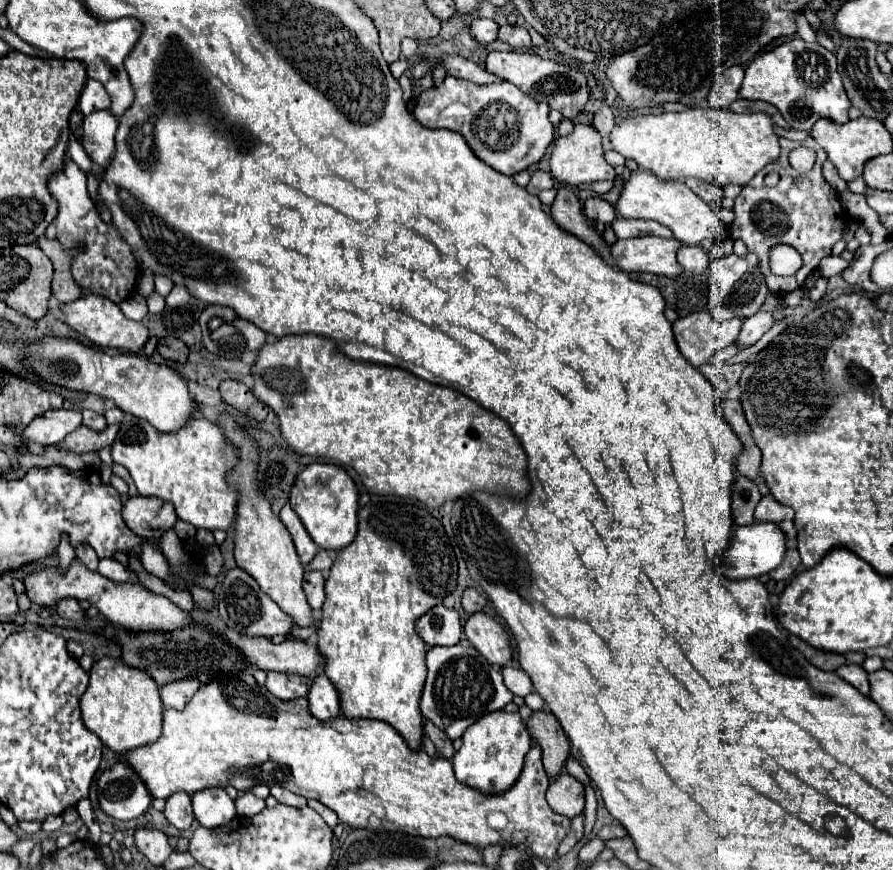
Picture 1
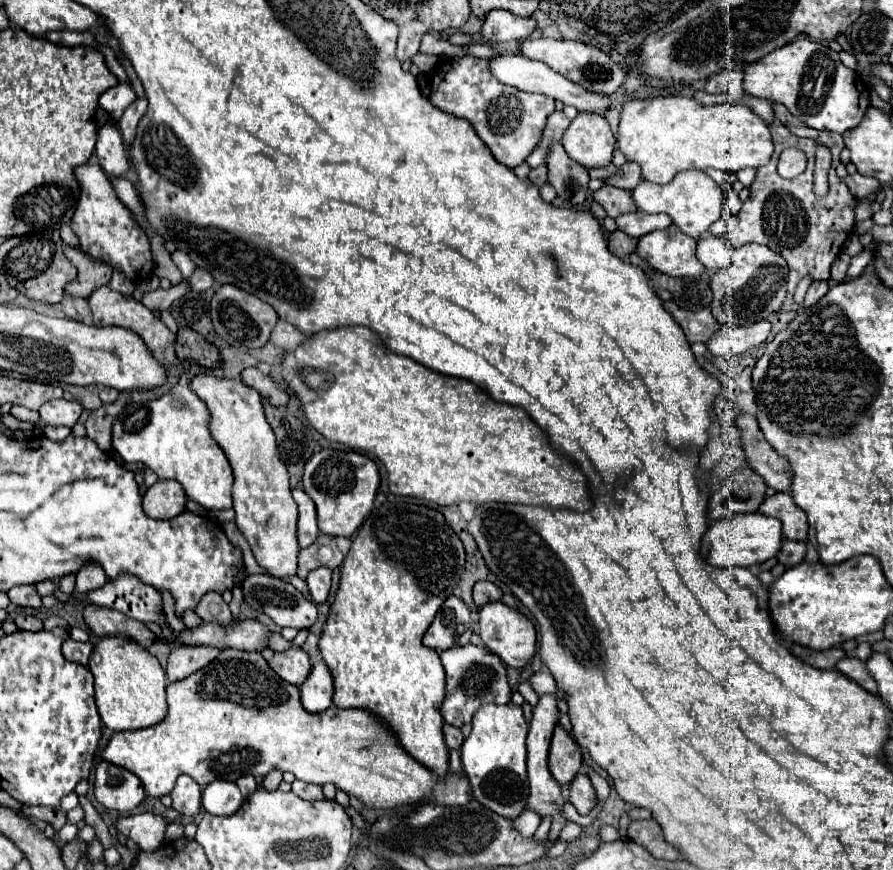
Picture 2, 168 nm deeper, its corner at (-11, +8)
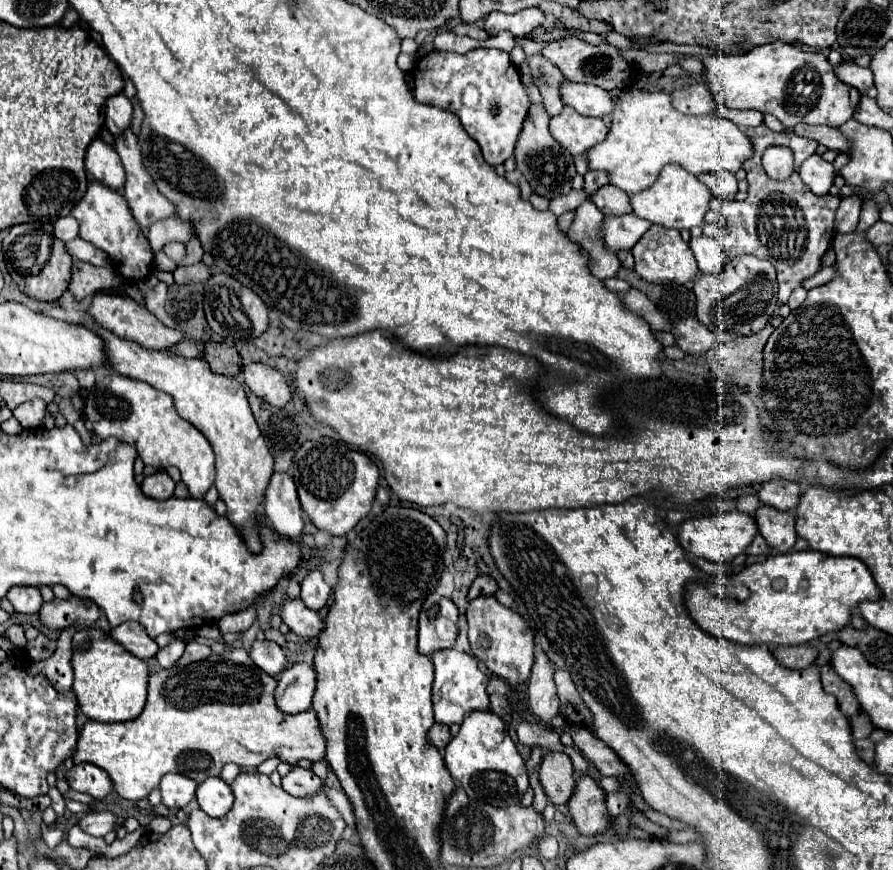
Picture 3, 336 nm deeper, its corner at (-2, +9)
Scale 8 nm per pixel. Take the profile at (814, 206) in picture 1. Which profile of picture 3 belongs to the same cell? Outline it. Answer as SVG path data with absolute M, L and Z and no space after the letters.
M765 124L757 128L747 128L745 134L753 142L753 156L743 162L743 170L747 172L747 182L751 186L749 198L743 202L727 202L721 208L721 216L725 218L725 240L719 240L719 246L727 260L733 260L743 254L757 256L761 260L769 260L777 270L779 282L779 302L785 304L789 294L801 286L801 280L813 276L821 270L823 254L833 240L835 234L835 210L839 206L839 198L825 194L815 196L809 186L793 172L787 180L773 180L765 174L761 166L761 156L769 146L785 146L789 148L797 160L805 160L815 154L817 142L809 138L801 138L793 132L771 132Z

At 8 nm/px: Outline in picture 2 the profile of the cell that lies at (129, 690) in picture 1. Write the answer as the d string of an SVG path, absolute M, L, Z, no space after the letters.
M104 637L88 663L94 675L96 705L102 723L112 731L136 731L160 723L168 713L166 673L160 661L128 637Z

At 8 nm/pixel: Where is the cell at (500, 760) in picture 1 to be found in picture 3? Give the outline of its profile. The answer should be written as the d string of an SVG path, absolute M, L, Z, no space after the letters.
M489 710L471 712L461 724L459 734L445 748L445 766L471 800L481 800L491 806L521 804L521 796L529 788L527 770L515 742L509 738L503 720Z

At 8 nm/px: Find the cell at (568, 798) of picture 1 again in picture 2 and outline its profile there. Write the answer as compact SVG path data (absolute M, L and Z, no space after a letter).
M578 773L574 777L574 781L570 783L570 795L568 795L568 801L576 807L576 811L580 815L588 815L594 805L596 805L596 791L588 779L588 775L584 773Z

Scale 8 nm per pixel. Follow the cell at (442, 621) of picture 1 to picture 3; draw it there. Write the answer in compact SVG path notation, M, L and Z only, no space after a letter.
M431 592L419 614L419 652L433 654L451 648L457 638L457 606L453 600Z

